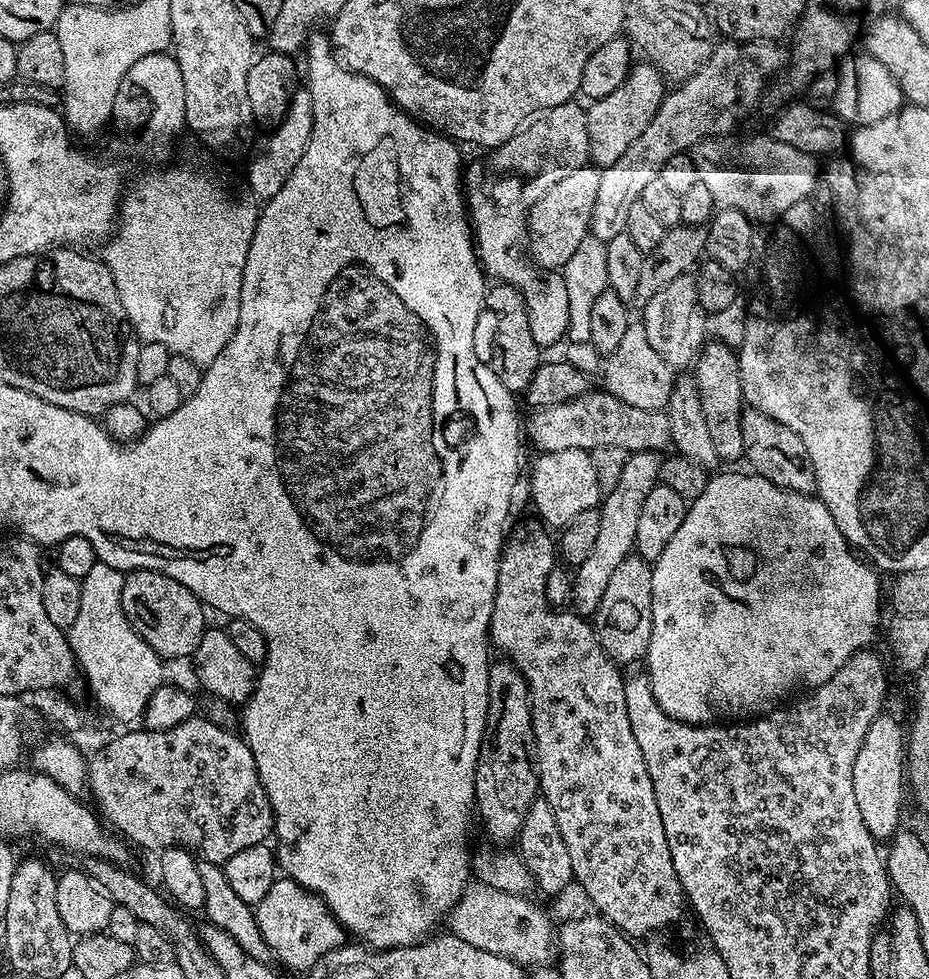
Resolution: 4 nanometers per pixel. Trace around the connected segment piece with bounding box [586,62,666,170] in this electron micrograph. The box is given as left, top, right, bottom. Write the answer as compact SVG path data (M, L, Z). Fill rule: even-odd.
M636 62L628 69L628 77L622 82L622 86L618 86L618 90L614 90L614 94L606 94L606 98L591 101L586 108L586 134L590 134L588 154L591 163L603 170L618 162L618 158L622 158L622 154L626 154L626 150L634 146L638 134L642 134L642 130L650 126L665 95L666 81L660 71L647 62Z

